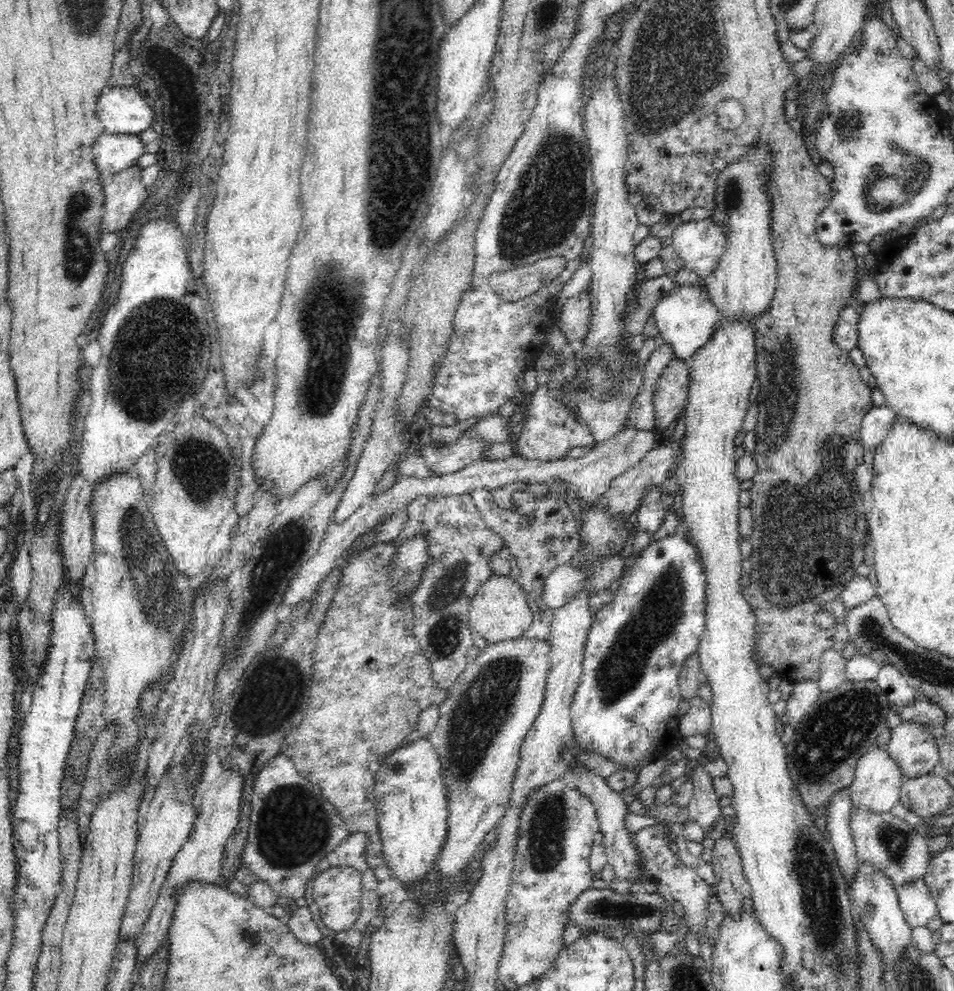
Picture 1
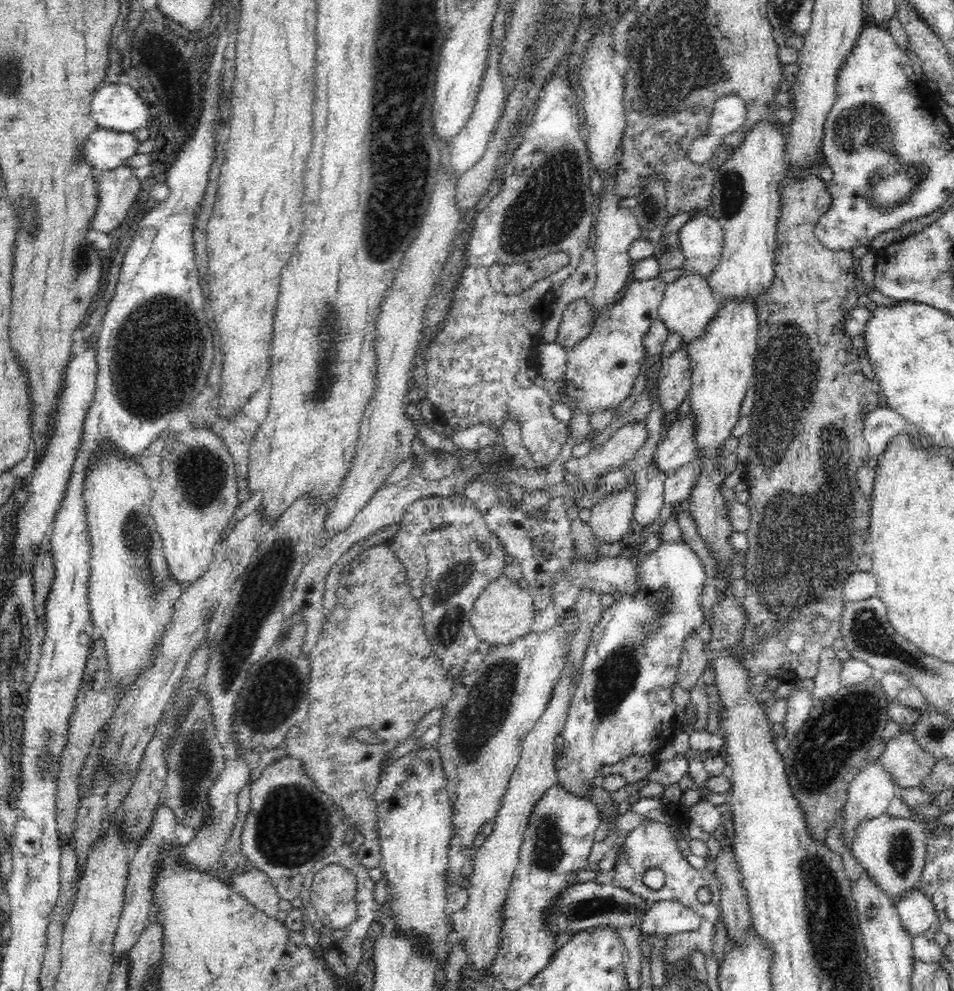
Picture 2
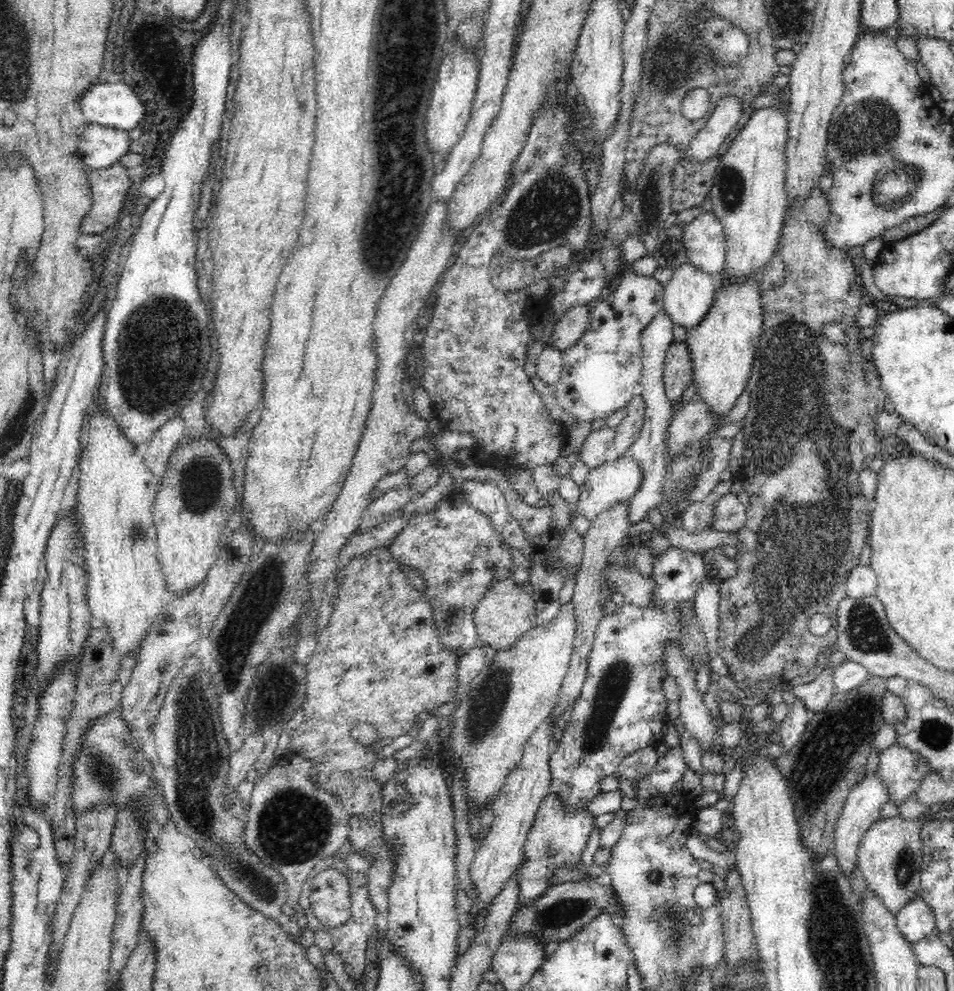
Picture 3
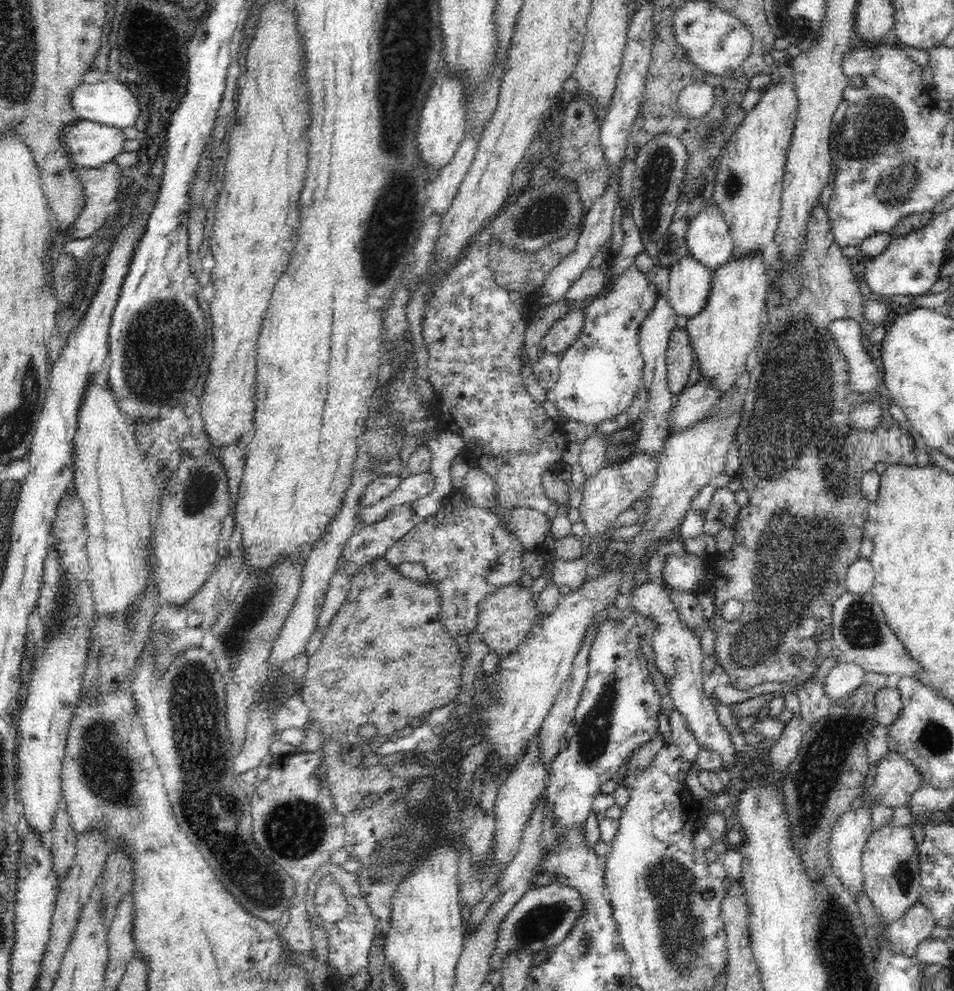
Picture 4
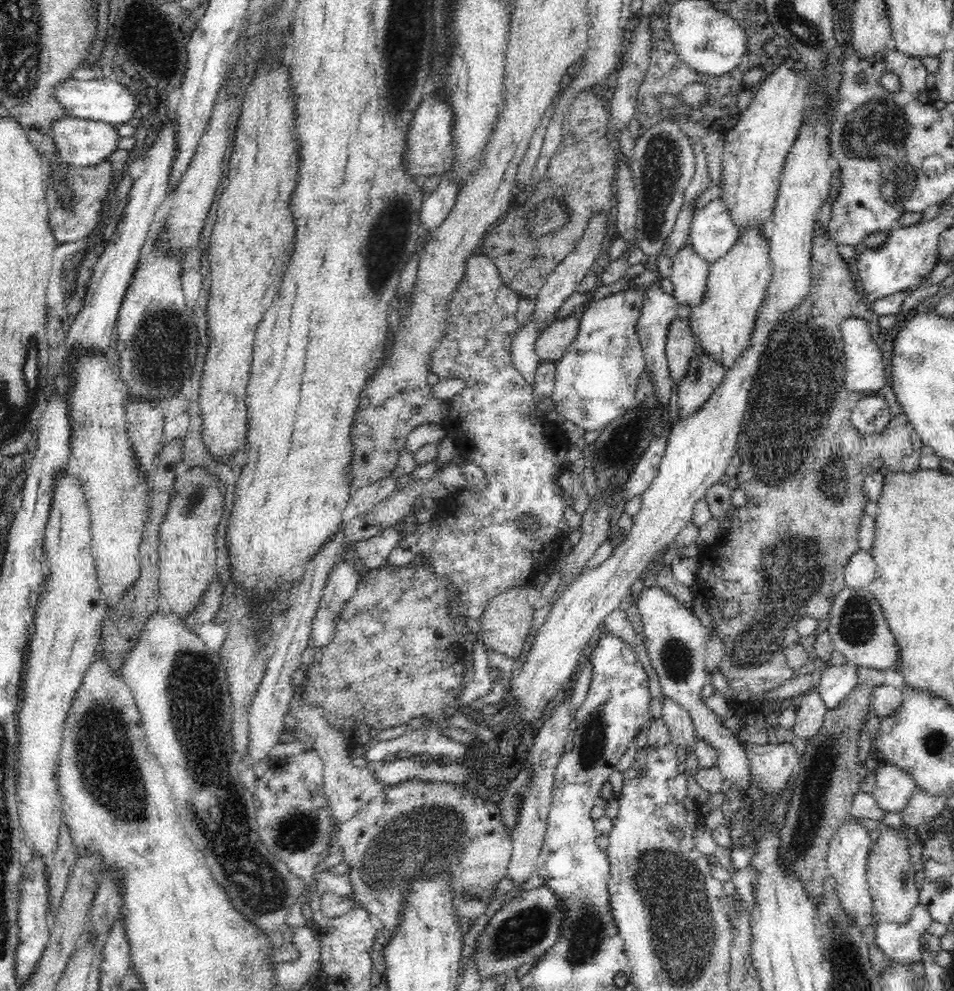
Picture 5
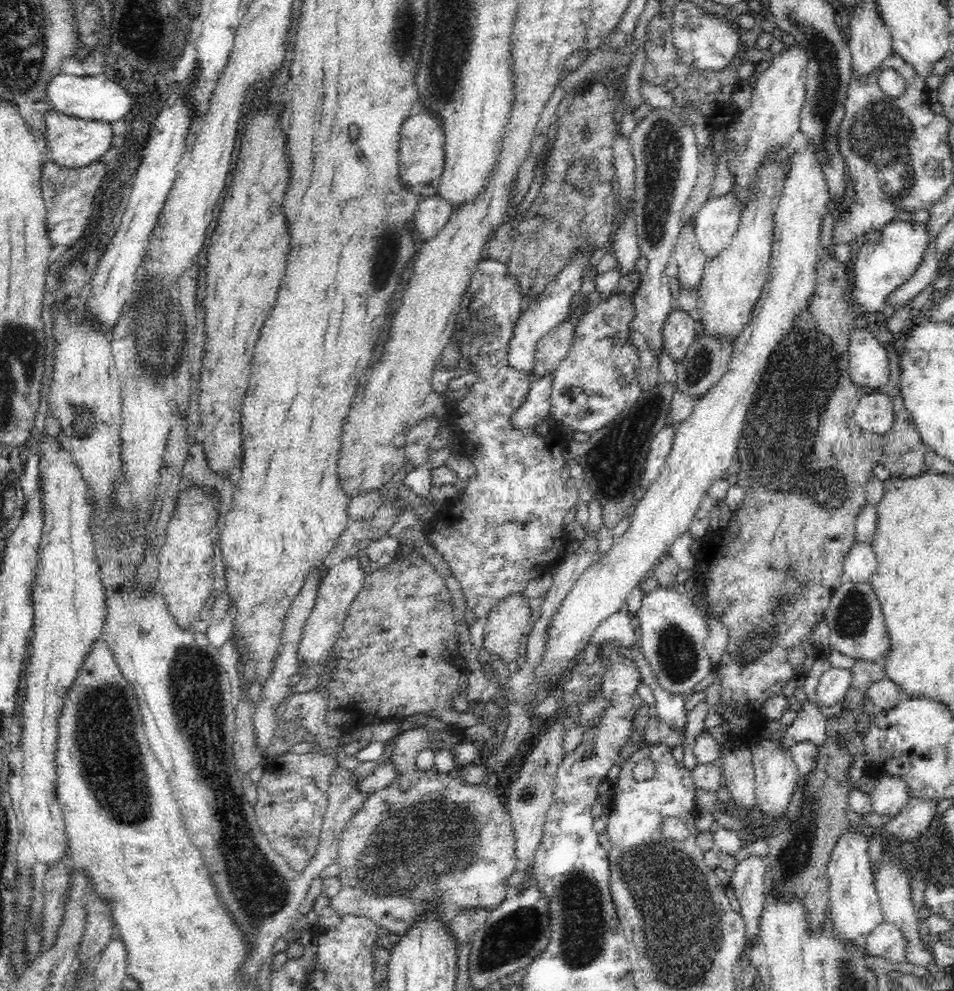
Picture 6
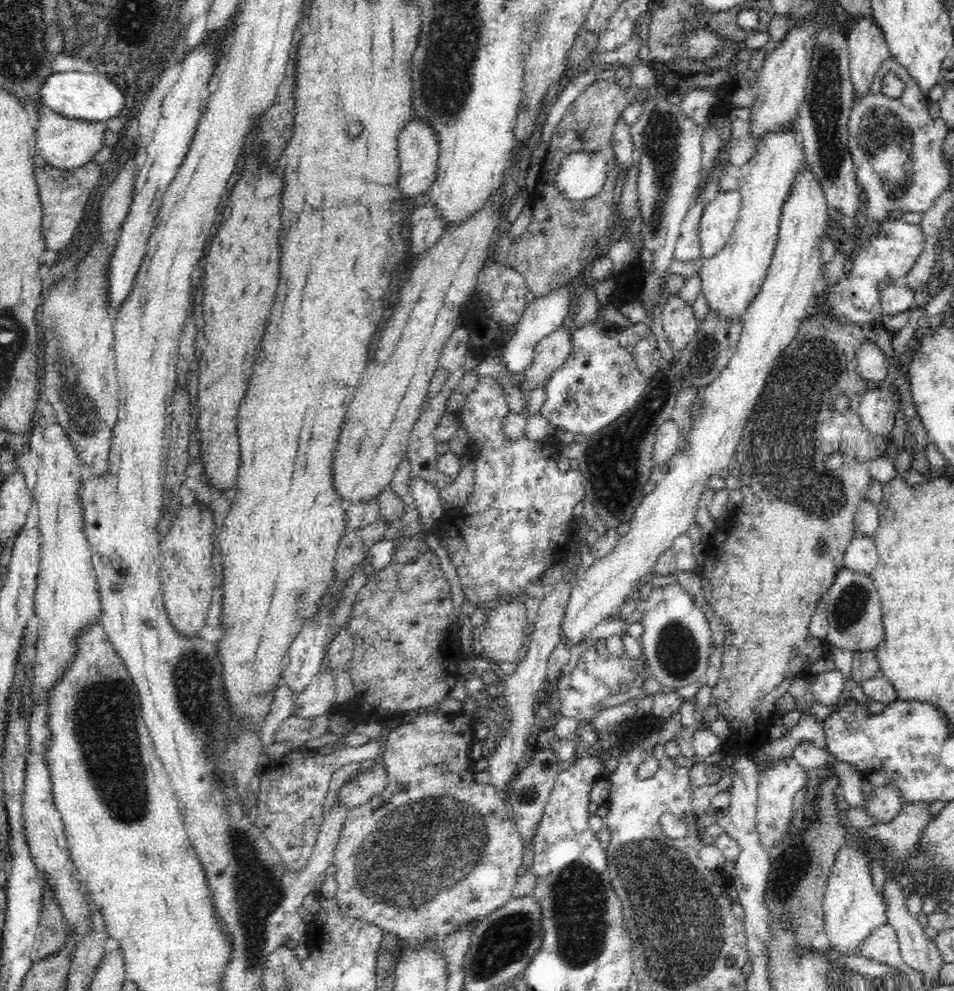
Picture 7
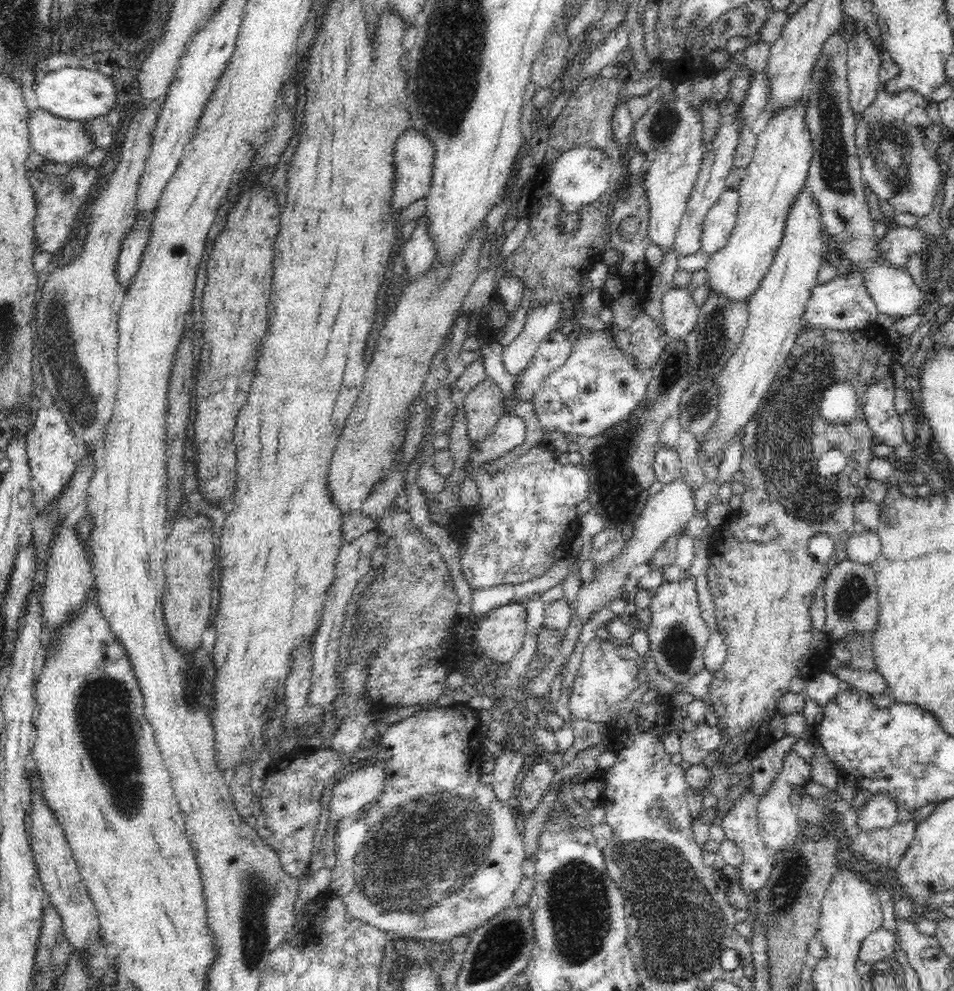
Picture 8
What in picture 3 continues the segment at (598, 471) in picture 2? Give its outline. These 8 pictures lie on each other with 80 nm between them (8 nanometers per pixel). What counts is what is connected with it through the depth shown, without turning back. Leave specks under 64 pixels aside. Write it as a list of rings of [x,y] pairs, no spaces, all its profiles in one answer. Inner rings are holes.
[[[640,391],[630,399],[627,404],[627,416],[622,423],[615,428],[616,437],[612,442],[618,457],[624,457],[631,444],[634,444],[642,432],[644,421],[645,404]]]

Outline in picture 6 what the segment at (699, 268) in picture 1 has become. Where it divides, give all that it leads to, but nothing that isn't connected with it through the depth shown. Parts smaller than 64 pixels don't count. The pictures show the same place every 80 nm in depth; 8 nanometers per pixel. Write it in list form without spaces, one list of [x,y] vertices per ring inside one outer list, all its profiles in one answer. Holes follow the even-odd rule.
[[[738,193],[708,199],[695,214],[694,233],[706,258],[713,259],[726,250],[739,225]]]

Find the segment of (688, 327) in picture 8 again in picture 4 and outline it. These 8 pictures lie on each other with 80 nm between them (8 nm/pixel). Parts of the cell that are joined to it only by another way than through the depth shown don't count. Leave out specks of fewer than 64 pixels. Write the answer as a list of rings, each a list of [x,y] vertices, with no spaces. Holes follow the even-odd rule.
[[[674,328],[666,352],[668,384],[670,391],[680,394],[690,380],[690,373],[696,359],[692,343],[686,330]]]

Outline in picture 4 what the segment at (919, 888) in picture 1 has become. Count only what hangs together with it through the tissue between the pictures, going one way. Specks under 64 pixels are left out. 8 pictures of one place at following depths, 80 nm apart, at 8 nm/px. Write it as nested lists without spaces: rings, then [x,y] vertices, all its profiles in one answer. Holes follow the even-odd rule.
[[[918,902],[902,919],[891,922],[884,931],[895,952],[904,956],[915,956],[918,945],[930,936],[936,924],[930,910]]]

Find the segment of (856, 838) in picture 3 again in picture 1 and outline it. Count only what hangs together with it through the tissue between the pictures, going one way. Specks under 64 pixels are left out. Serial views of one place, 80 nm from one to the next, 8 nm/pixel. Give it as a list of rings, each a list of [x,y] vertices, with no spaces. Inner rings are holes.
[[[875,745],[860,758],[857,765],[851,783],[850,801],[853,809],[870,809],[871,812],[876,813],[890,812],[900,800],[900,787],[903,782],[904,777],[895,760],[890,758],[889,752]]]

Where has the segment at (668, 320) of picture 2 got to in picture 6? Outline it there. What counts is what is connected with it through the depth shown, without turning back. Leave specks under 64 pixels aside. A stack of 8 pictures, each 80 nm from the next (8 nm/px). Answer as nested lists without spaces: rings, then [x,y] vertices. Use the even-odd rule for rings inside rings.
[[[692,219],[681,228],[669,259],[678,265],[679,271],[676,278],[681,282],[681,292],[686,292],[686,289],[689,292],[690,289],[696,289],[699,292],[707,259],[696,240],[694,219]]]

